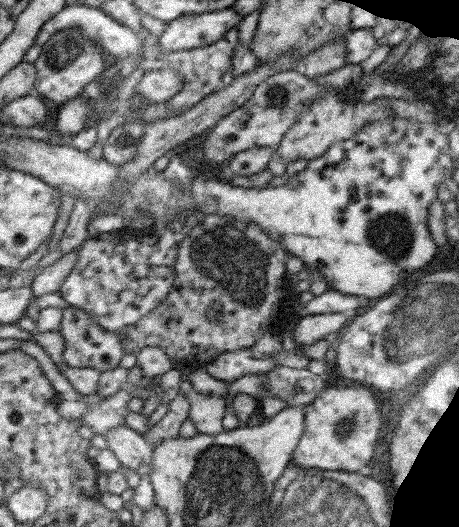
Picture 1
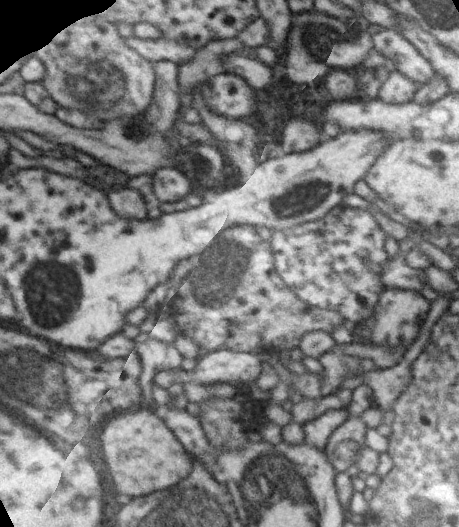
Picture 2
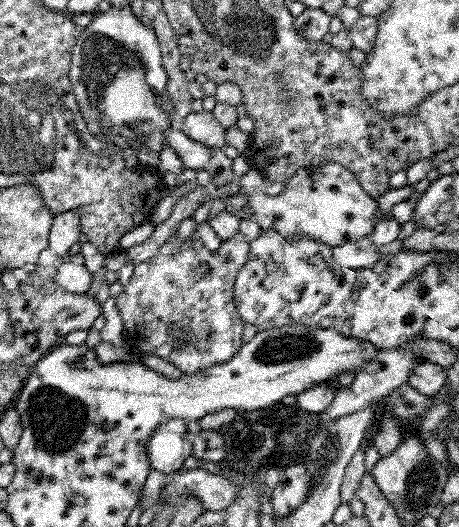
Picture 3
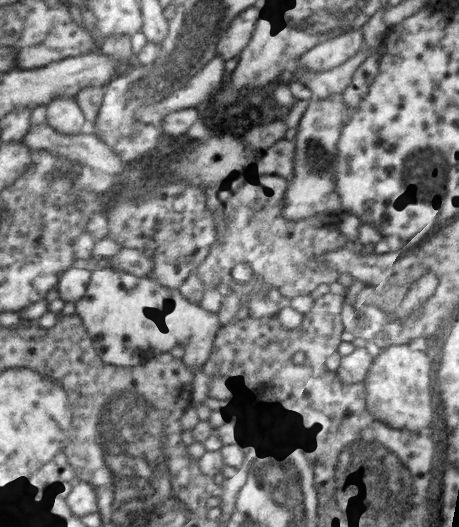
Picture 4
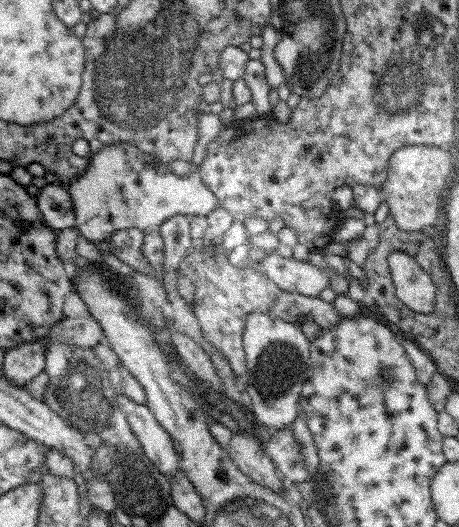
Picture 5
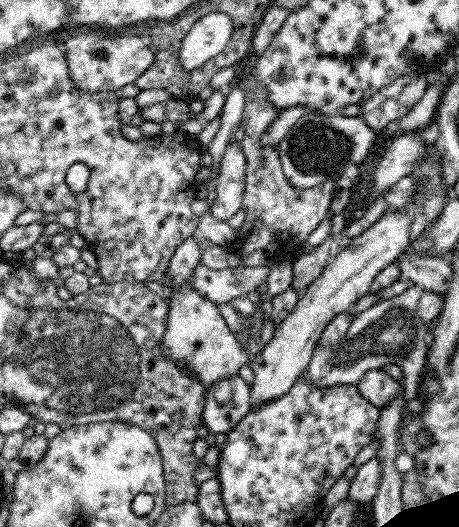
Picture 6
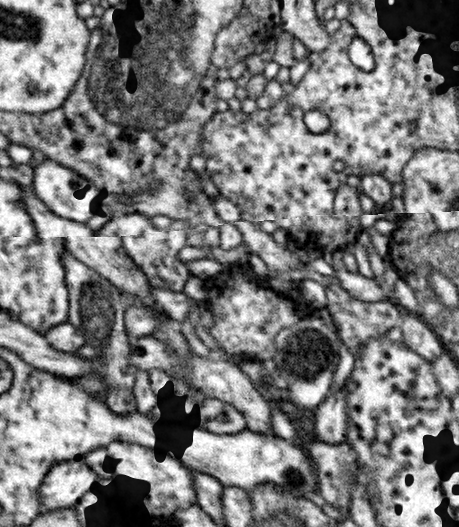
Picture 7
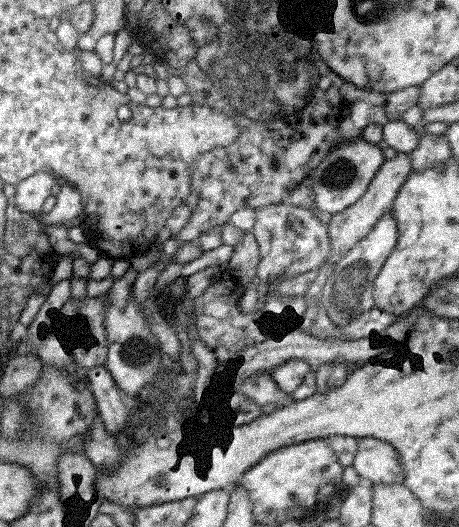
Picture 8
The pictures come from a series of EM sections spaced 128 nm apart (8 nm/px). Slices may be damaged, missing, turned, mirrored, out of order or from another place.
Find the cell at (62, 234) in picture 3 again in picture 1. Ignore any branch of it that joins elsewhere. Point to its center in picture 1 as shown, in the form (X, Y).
(218, 490)

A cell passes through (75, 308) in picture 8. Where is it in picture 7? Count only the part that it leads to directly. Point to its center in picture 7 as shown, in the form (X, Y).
(359, 322)

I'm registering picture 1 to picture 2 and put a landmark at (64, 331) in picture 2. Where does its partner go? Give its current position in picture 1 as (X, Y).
(382, 277)

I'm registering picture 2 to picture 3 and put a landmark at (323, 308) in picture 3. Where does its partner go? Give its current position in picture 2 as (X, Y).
(349, 215)

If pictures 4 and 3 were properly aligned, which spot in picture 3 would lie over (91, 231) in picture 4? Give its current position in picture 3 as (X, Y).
(385, 280)

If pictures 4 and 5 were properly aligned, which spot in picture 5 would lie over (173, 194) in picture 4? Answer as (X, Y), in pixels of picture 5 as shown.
(140, 316)

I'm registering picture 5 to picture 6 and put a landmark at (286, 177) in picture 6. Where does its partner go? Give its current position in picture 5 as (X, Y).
(259, 325)

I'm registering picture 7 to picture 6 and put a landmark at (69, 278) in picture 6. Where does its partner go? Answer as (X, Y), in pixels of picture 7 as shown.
(230, 84)

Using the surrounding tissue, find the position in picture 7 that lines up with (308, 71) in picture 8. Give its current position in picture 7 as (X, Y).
(96, 80)

